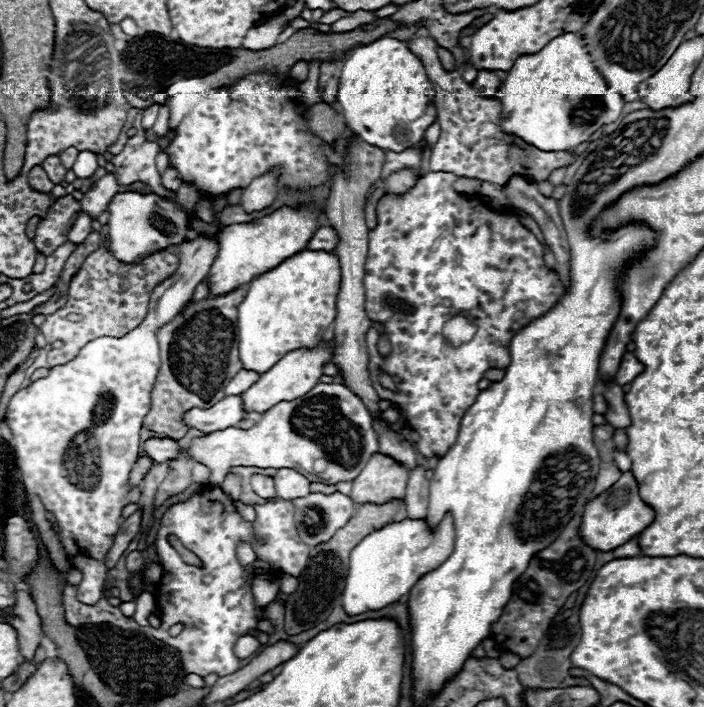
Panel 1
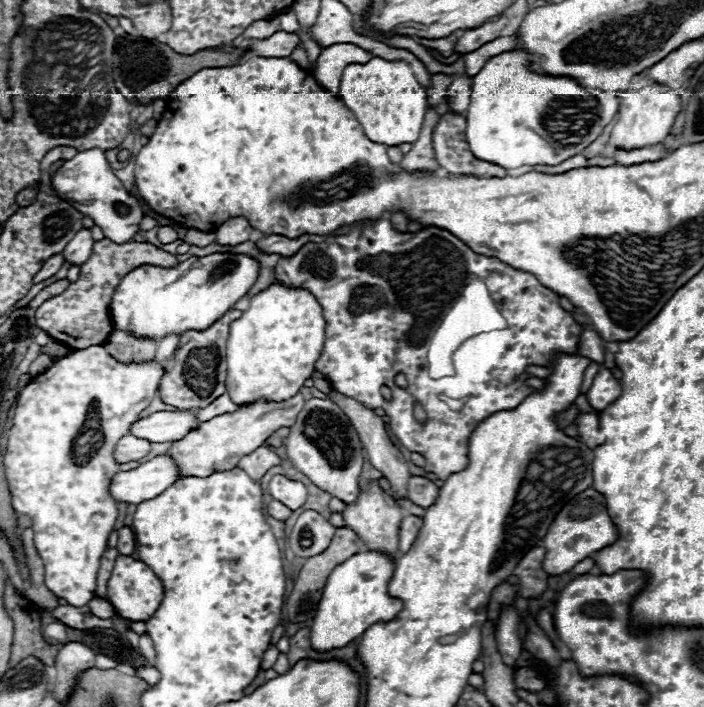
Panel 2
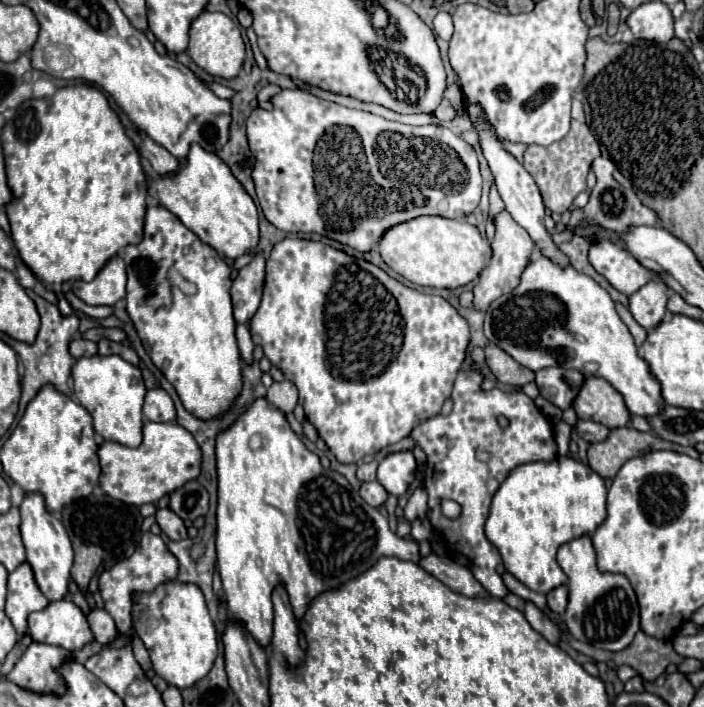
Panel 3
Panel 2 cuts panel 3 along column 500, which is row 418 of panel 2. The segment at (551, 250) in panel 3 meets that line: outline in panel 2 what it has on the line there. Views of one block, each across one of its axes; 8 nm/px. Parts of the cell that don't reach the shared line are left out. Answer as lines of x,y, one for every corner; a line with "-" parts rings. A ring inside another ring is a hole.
194,410
156,412
134,422
132,434
138,434
138,438
150,438
150,442
178,442
198,426
200,420
196,418

